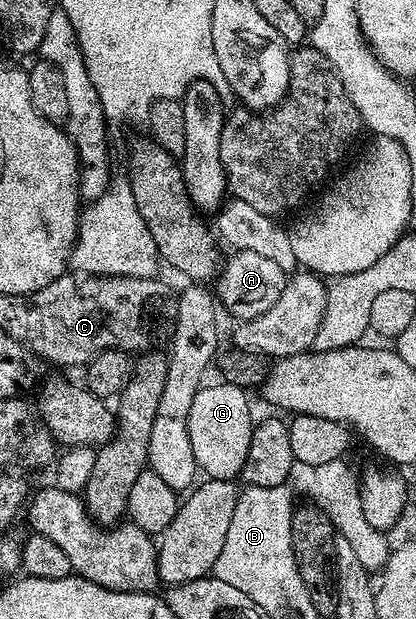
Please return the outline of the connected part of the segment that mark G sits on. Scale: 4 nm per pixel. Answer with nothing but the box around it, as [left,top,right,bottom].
[187,381,255,480]

